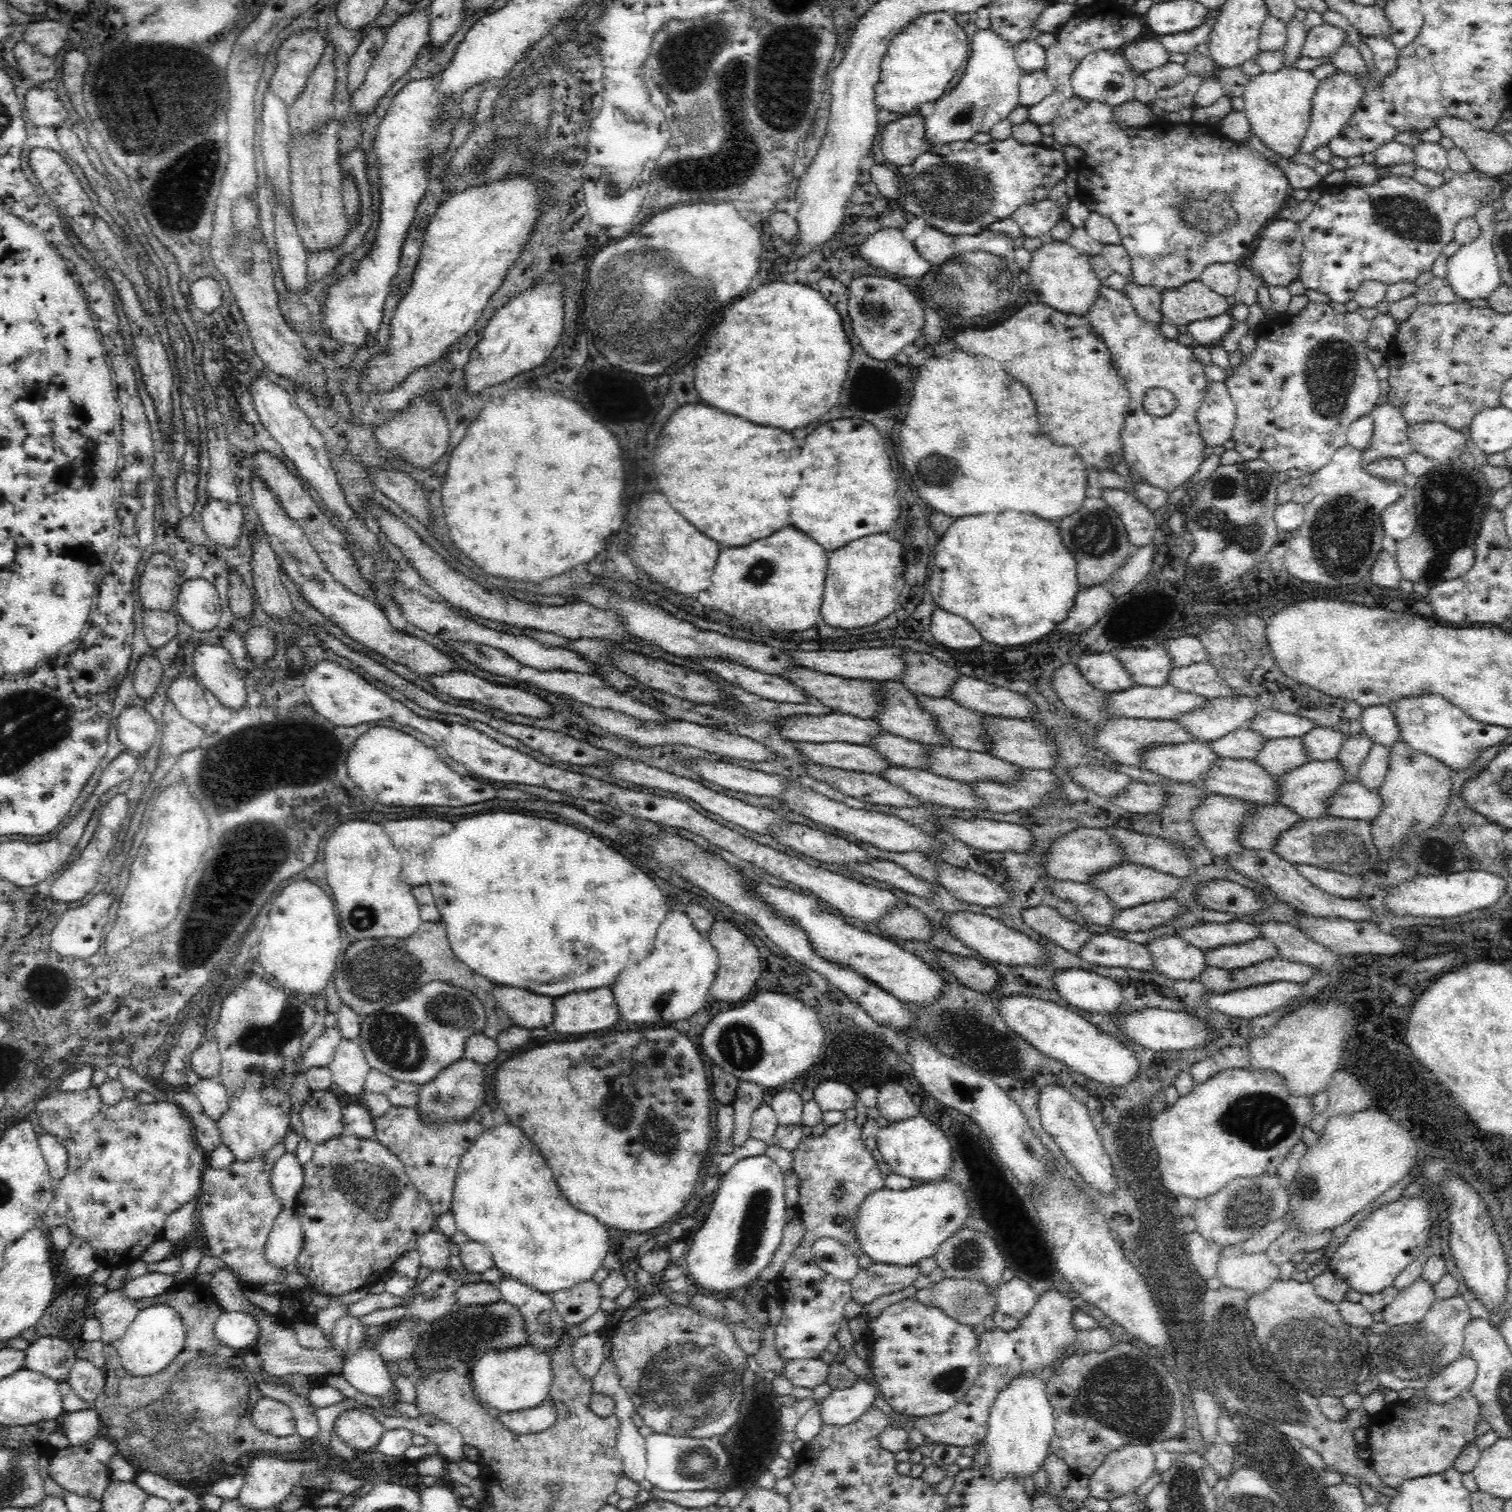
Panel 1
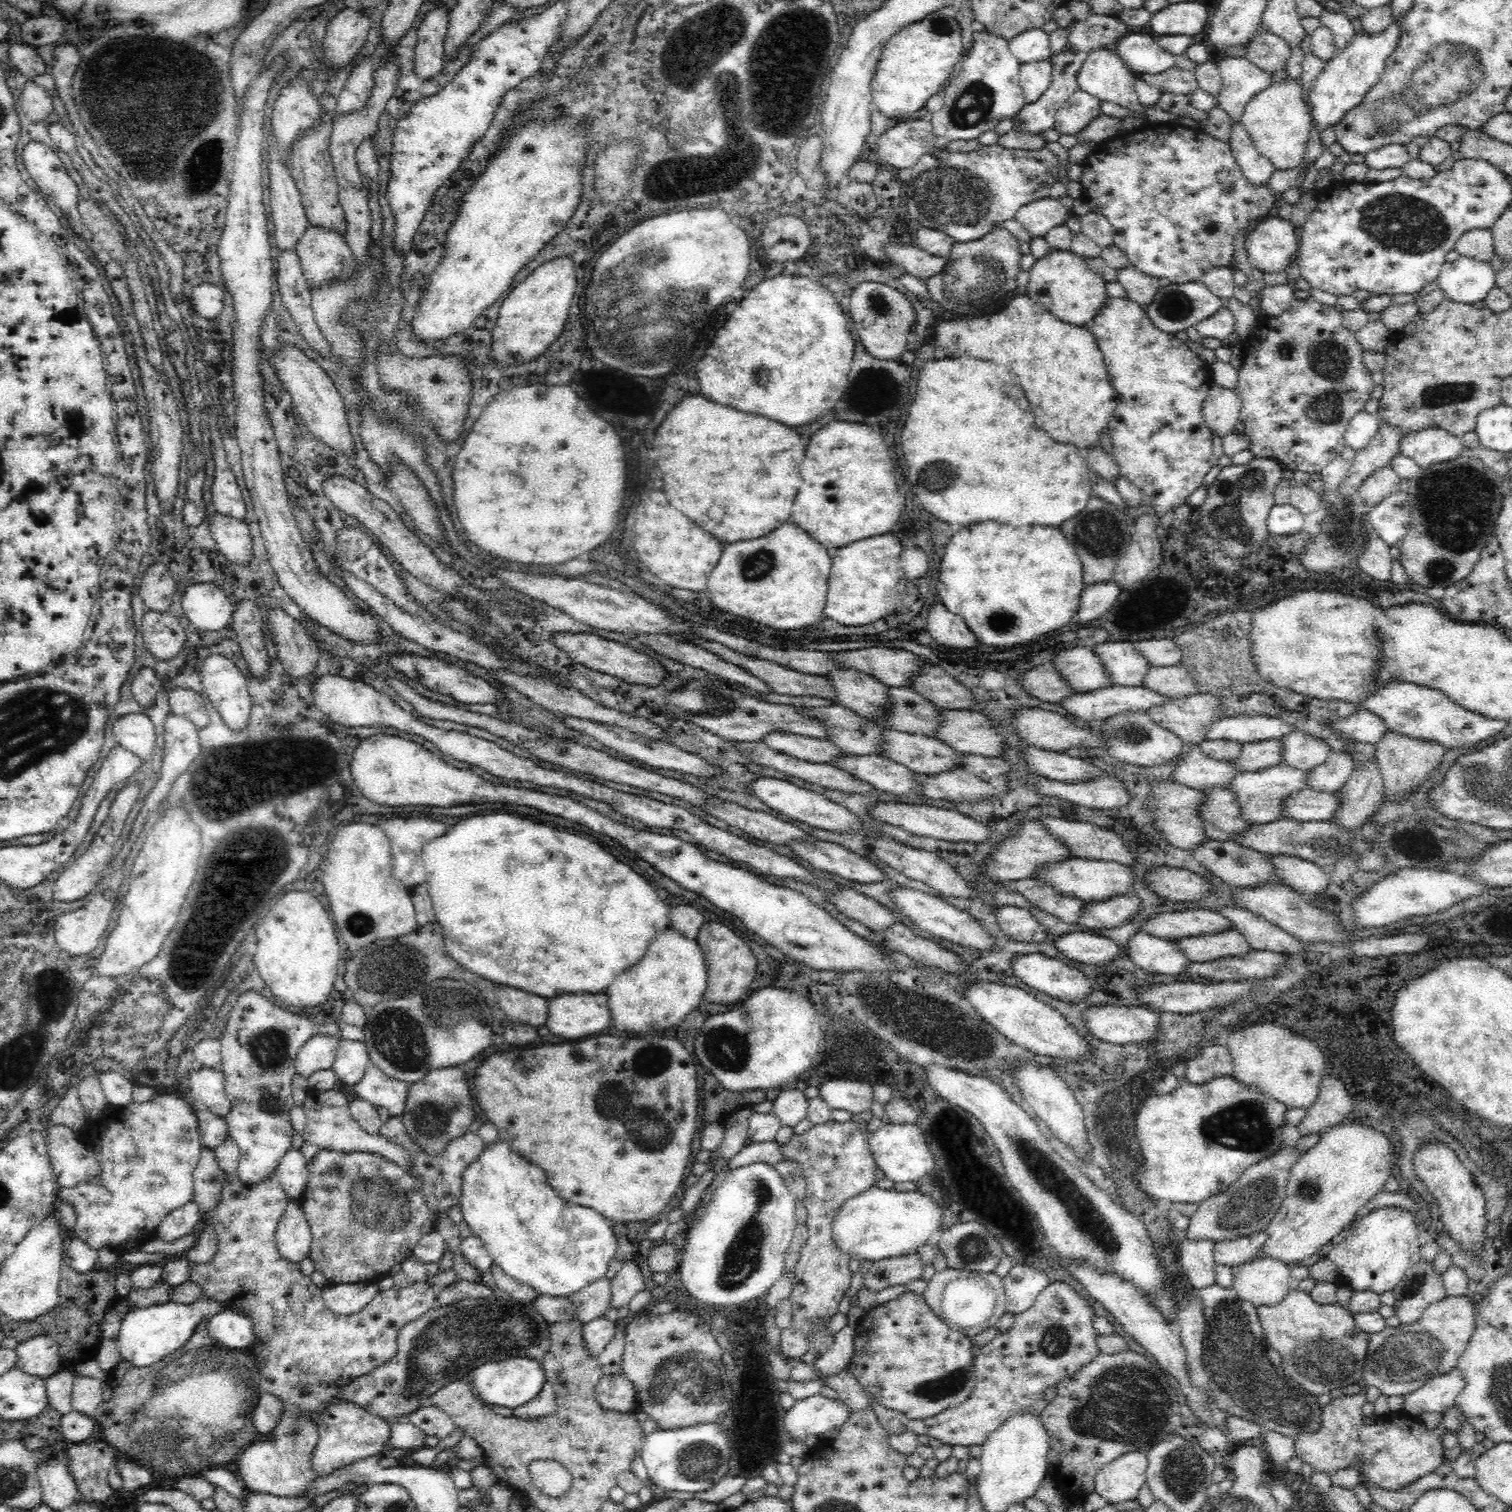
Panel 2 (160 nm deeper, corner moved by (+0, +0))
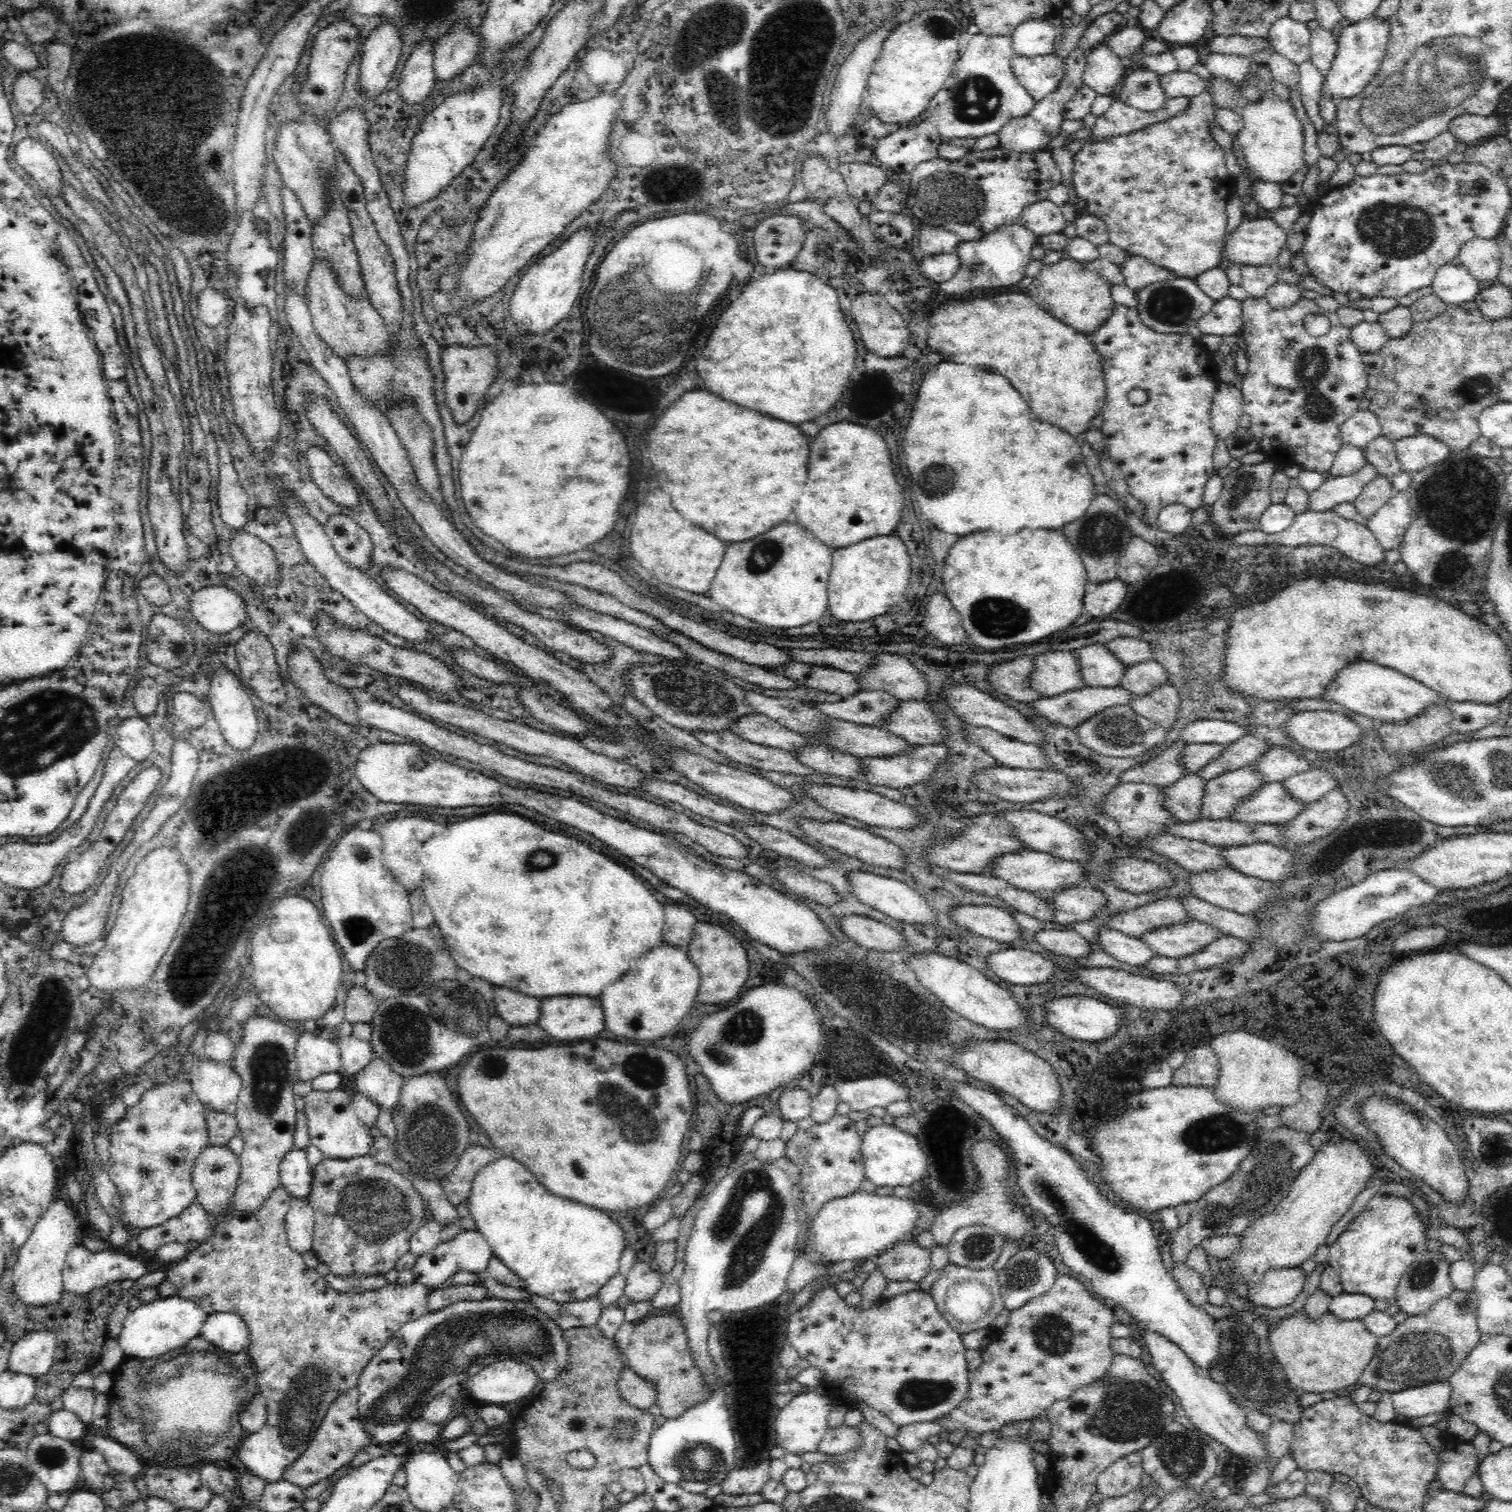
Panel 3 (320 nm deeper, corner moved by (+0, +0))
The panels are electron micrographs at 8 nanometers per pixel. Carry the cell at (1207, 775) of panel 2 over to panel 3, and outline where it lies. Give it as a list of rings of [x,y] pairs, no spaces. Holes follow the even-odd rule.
[[[1172,738],[1169,745],[1144,764],[1136,764],[1118,776],[1122,783],[1146,783],[1157,787],[1170,786],[1187,772],[1180,765],[1180,750],[1185,744]]]

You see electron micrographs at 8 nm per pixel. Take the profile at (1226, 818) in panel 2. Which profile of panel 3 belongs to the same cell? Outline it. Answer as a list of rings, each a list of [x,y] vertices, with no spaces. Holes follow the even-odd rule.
[[[1186,773],[1176,778],[1170,786],[1158,787],[1163,796],[1163,810],[1180,822],[1198,820],[1202,797],[1204,797],[1206,781],[1196,776],[1196,773]]]

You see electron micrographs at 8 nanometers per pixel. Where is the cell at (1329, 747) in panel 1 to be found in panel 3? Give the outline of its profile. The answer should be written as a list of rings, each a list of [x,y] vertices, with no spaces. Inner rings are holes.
[[[1269,747],[1262,756],[1245,764],[1252,773],[1260,775],[1264,784],[1282,782],[1304,771],[1310,771],[1310,761],[1297,756],[1288,748]]]

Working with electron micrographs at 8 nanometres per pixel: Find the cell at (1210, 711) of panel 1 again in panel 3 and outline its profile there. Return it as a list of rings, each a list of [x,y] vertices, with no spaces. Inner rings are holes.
[[[1160,684],[1148,694],[1134,695],[1126,705],[1130,705],[1136,714],[1170,731],[1171,724],[1174,724],[1174,718],[1176,718],[1176,710],[1178,710],[1178,693],[1172,685]]]

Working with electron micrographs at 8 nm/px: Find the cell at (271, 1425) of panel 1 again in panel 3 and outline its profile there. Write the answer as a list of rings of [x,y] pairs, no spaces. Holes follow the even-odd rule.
[[[280,1186],[269,1194],[264,1204],[255,1213],[236,1214],[229,1217],[217,1228],[216,1232],[204,1242],[200,1248],[190,1251],[185,1257],[179,1261],[172,1270],[168,1270],[165,1274],[165,1281],[172,1283],[176,1287],[176,1296],[194,1302],[200,1309],[207,1312],[207,1315],[215,1313],[233,1313],[242,1318],[242,1321],[248,1327],[249,1344],[246,1349],[248,1357],[251,1359],[253,1368],[256,1373],[256,1384],[259,1393],[255,1394],[253,1401],[238,1414],[240,1427],[247,1432],[247,1437],[243,1439],[237,1455],[244,1462],[245,1468],[255,1474],[256,1477],[262,1478],[266,1482],[278,1482],[282,1479],[284,1468],[290,1466],[306,1450],[306,1446],[310,1444],[313,1436],[318,1432],[328,1408],[338,1398],[342,1396],[348,1389],[358,1386],[359,1376],[362,1374],[364,1367],[372,1360],[372,1358],[395,1336],[397,1330],[406,1323],[426,1316],[429,1313],[427,1308],[427,1299],[431,1292],[426,1286],[415,1283],[413,1285],[398,1285],[390,1283],[381,1290],[368,1291],[360,1295],[339,1294],[336,1290],[330,1288],[326,1283],[326,1276],[318,1274],[315,1269],[306,1266],[302,1254],[295,1252],[289,1248],[287,1233],[285,1232],[285,1216],[292,1202],[292,1195],[284,1187]]]

